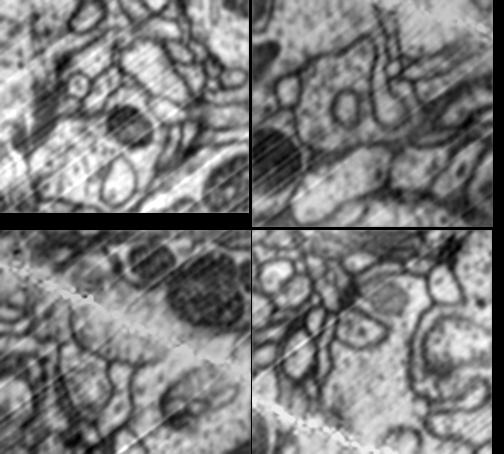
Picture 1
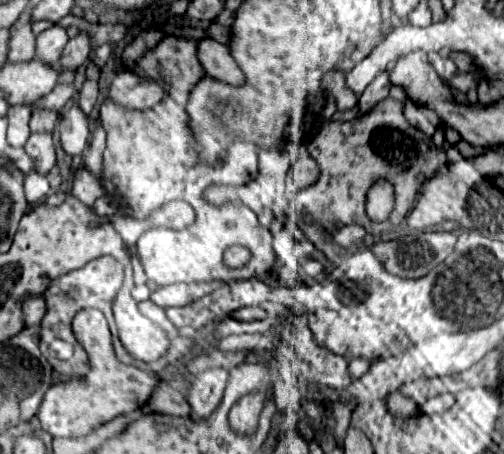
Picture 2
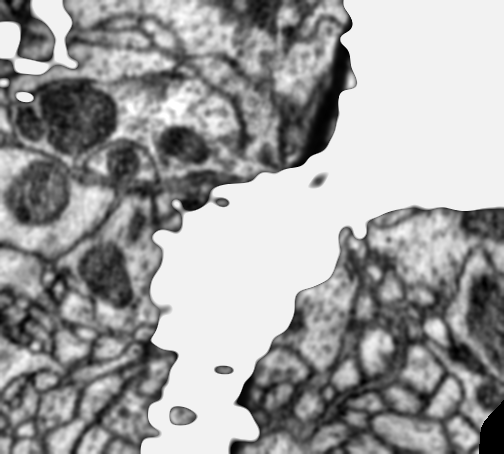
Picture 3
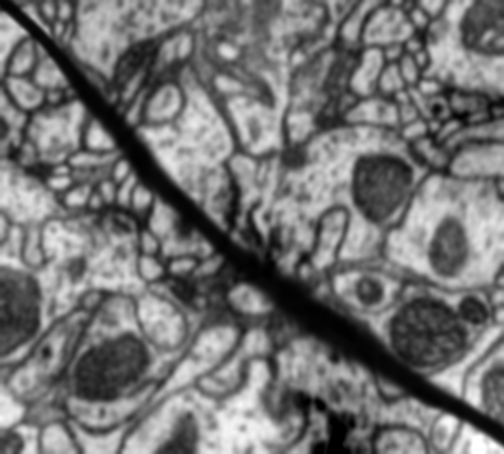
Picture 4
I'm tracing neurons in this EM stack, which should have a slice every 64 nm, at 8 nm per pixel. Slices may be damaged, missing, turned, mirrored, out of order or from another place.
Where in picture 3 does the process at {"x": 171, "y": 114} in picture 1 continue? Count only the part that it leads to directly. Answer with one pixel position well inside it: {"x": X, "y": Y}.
{"x": 76, "y": 308}

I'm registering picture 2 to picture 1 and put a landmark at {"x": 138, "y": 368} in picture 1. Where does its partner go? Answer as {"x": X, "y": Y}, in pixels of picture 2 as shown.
{"x": 373, "y": 363}

